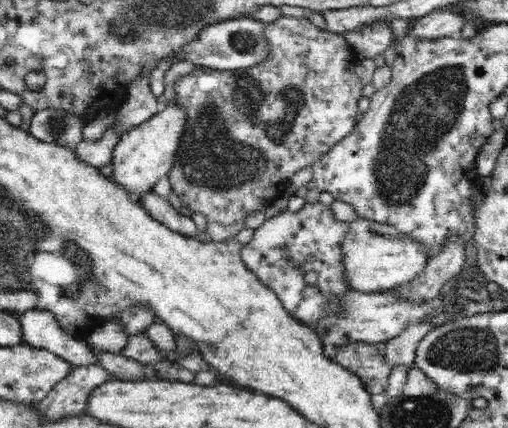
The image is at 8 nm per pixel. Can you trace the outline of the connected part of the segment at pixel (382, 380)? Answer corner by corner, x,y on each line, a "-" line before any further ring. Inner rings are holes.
361,341
350,342
336,347
334,358
358,374
365,382
365,387
367,387
367,391
371,392
371,395
387,395
391,365
375,344

